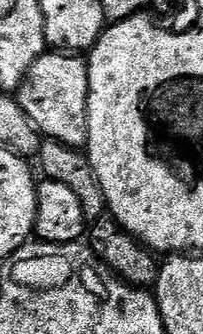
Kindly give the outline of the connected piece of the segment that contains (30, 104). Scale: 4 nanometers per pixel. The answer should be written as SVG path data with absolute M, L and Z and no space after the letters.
M47 52L28 68L22 87L16 91L20 108L43 139L82 150L88 140L88 62L74 52Z

